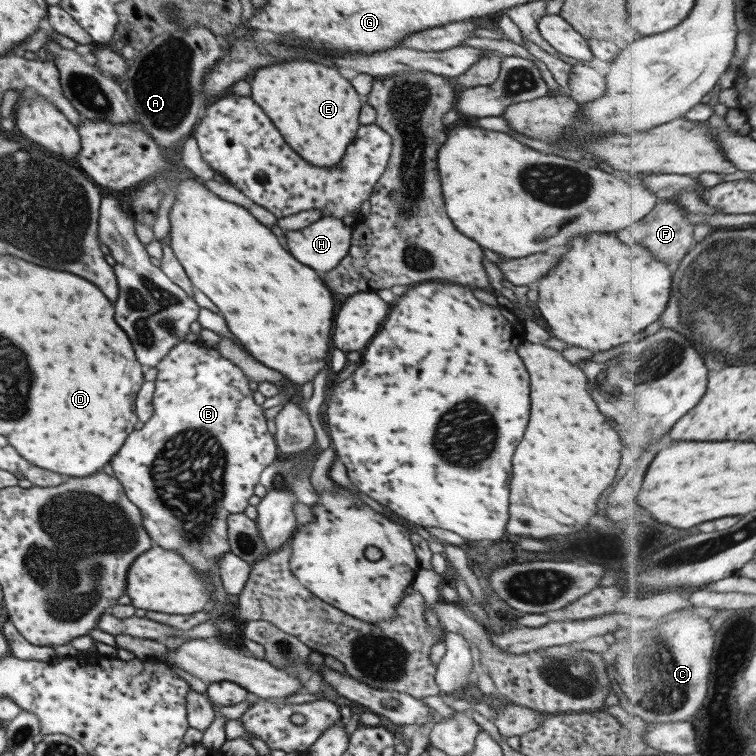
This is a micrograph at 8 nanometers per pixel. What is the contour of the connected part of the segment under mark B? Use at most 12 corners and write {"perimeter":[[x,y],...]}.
{"perimeter":[[198,342],[157,362],[110,458],[143,528],[204,578],[274,436]]}

